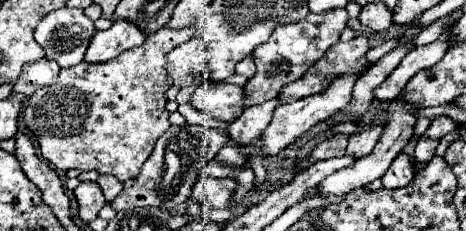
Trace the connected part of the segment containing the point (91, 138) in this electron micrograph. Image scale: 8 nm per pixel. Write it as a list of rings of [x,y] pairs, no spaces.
[[[195,25],[185,29],[163,27],[153,37],[147,37],[143,45],[121,53],[117,59],[109,63],[95,63],[95,65],[79,63],[77,67],[61,69],[57,83],[37,89],[29,97],[27,109],[23,111],[23,121],[39,141],[43,159],[49,161],[59,171],[95,169],[99,173],[115,175],[121,181],[135,179],[143,163],[149,159],[153,143],[161,137],[161,133],[165,133],[171,127],[169,113],[165,109],[167,103],[165,91],[169,89],[165,55],[195,35],[197,35]]]

